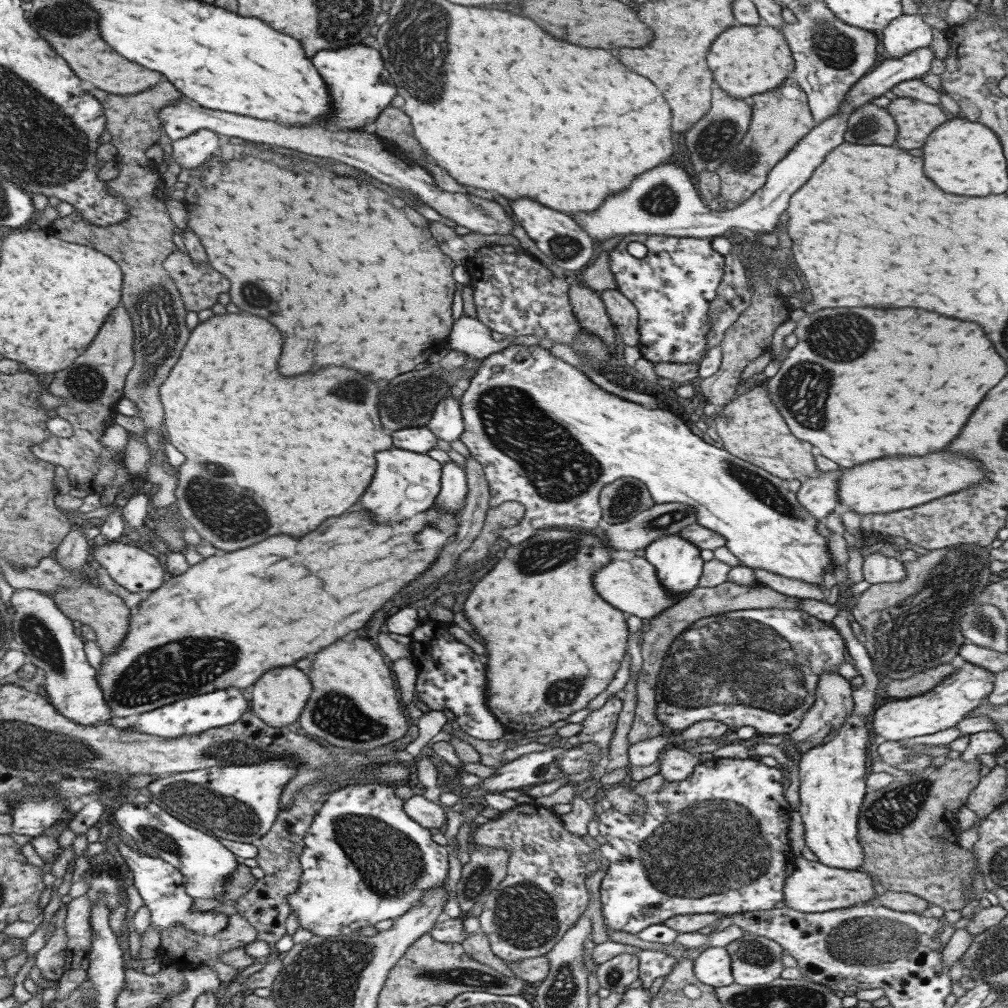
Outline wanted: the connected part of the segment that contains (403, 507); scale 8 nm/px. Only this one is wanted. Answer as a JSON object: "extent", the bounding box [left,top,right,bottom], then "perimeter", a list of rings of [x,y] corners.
{"extent":[359,446,441,524],"perimeter":[[[392,446],[383,452],[377,452],[375,460],[377,466],[373,480],[367,486],[363,498],[359,498],[363,510],[369,510],[373,514],[373,520],[381,524],[389,520],[399,522],[429,509],[434,504],[435,497],[440,491],[441,465],[427,453],[419,454]]]}

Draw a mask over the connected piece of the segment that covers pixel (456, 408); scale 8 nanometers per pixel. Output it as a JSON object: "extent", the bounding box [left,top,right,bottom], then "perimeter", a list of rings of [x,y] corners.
{"extent":[426,392,463,442],"perimeter":[[[458,392],[447,395],[433,409],[426,428],[437,439],[453,442],[463,431]]]}

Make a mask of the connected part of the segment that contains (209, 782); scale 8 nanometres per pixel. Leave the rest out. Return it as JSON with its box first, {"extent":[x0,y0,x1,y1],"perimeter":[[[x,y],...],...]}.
{"extent":[147,757,297,844],"perimeter":[[[279,757],[261,761],[253,765],[226,765],[221,767],[203,768],[191,772],[172,773],[158,776],[147,784],[147,790],[159,804],[169,810],[169,815],[180,820],[214,839],[226,839],[232,842],[256,844],[261,836],[269,832],[274,819],[279,815],[278,799],[284,785],[296,776],[297,761],[287,757]]]}

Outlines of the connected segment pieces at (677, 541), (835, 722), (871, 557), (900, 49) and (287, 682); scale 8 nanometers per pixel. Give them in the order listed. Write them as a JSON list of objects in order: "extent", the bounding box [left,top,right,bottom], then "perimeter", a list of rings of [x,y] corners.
[{"extent":[643,533,703,597],"perimeter":[[[677,533],[660,536],[643,549],[662,587],[676,597],[689,594],[698,583],[703,564],[699,551]]]},{"extent":[786,672,852,749],"perimeter":[[[822,672],[819,675],[815,690],[814,701],[803,715],[799,726],[786,735],[786,741],[791,741],[803,749],[808,746],[817,746],[835,736],[845,722],[847,715],[852,711],[852,691],[850,681],[845,680],[839,673]]]},{"extent":[861,552,905,584],"perimeter":[[[877,552],[869,553],[863,557],[861,573],[863,573],[863,580],[869,584],[892,583],[905,578],[901,562]]]},{"extent":[881,14,931,59],"perimeter":[[[901,14],[890,20],[881,31],[881,46],[891,59],[898,59],[913,50],[928,46],[931,38],[931,28],[919,14]]]},{"extent":[251,665,311,728],"perimeter":[[[295,665],[269,668],[251,685],[251,708],[263,723],[272,727],[295,728],[295,722],[303,710],[305,701],[311,692],[311,683]]]}]

